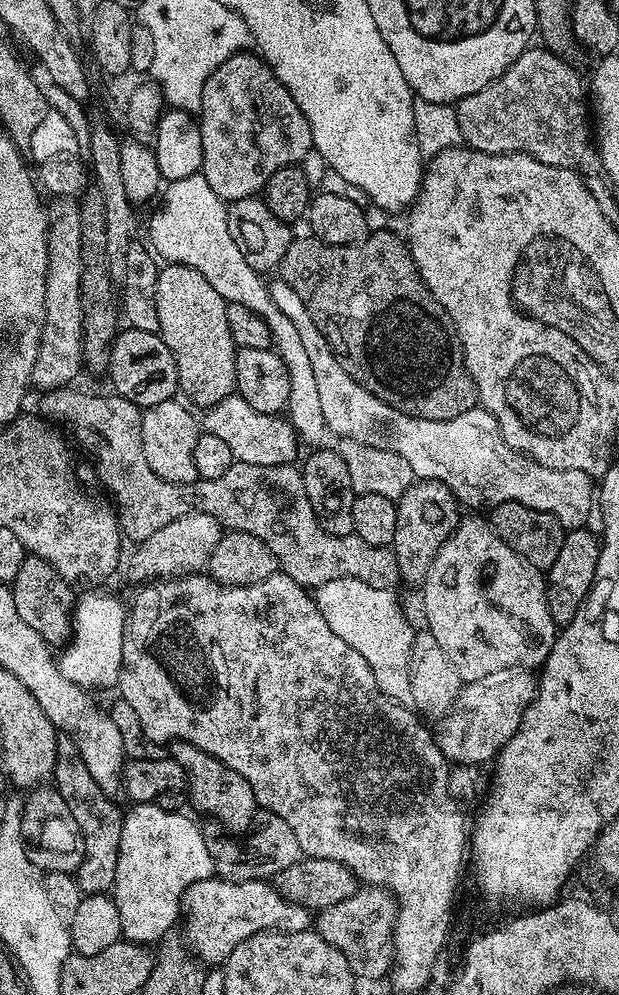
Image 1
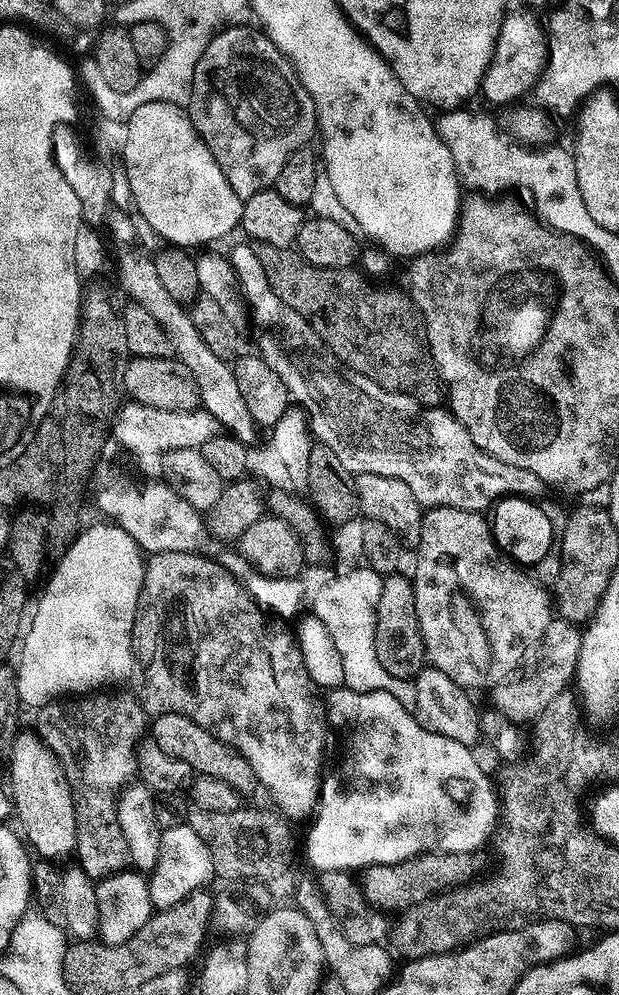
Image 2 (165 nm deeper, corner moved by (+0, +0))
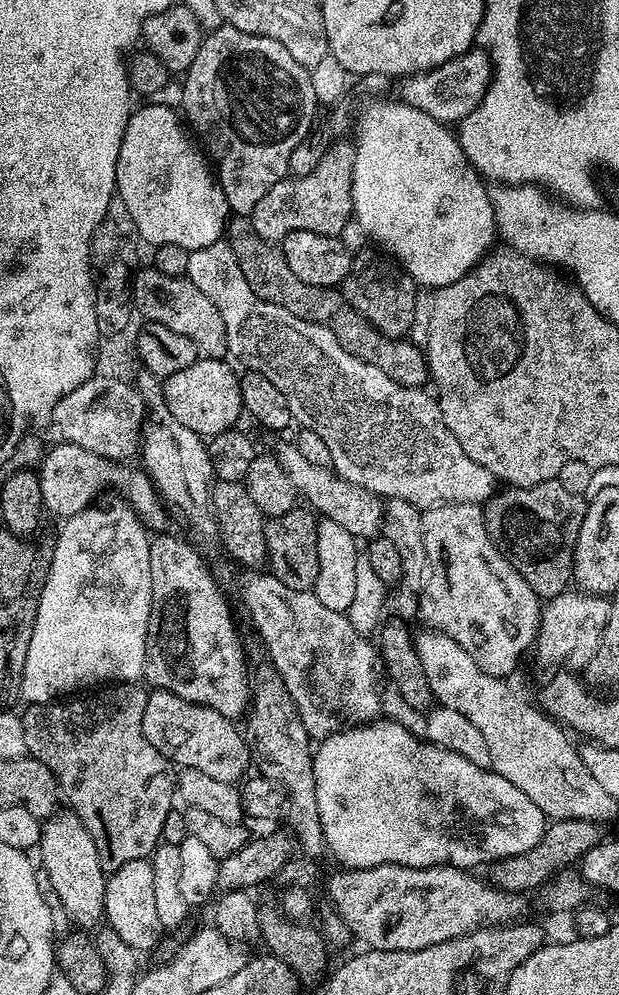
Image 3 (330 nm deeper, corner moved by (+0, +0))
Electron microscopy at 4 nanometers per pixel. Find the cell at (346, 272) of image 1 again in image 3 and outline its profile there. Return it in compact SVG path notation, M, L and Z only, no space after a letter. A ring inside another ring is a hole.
M233 215L226 229L226 239L238 258L238 270L242 270L242 278L260 299L285 307L291 314L306 322L317 323L334 334L334 338L350 354L354 354L362 362L376 364L382 374L394 378L407 388L425 387L429 383L428 361L425 353L408 338L389 338L381 336L380 331L369 322L358 310L354 310L346 302L343 291L336 288L319 288L302 282L290 270L283 251L275 243L264 240L254 230L251 219L246 216Z

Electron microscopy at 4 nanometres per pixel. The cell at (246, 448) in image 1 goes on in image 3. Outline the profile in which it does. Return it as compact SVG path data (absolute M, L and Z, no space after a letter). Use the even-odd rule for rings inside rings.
M95 374L82 382L78 390L70 390L70 394L61 396L50 413L50 420L56 423L56 428L60 431L61 441L82 446L82 450L90 450L117 462L131 461L135 452L137 455L142 444L145 419L144 398L140 395L139 388L127 379L102 378Z

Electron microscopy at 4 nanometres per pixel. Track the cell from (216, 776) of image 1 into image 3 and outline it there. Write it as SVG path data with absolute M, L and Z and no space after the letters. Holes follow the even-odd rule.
M161 688L148 692L146 710L142 710L142 730L154 750L181 769L202 770L217 782L233 785L243 781L250 768L249 741L236 727L233 721L218 714L218 710L186 702L186 698L178 698L178 694L170 694Z

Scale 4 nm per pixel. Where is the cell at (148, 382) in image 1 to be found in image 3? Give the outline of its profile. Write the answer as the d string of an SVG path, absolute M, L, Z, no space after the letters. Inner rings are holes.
M197 358L194 366L186 366L186 370L178 370L178 374L163 377L164 401L170 414L174 414L186 430L194 430L201 438L211 438L237 427L236 419L244 412L240 376L228 363L227 359Z

